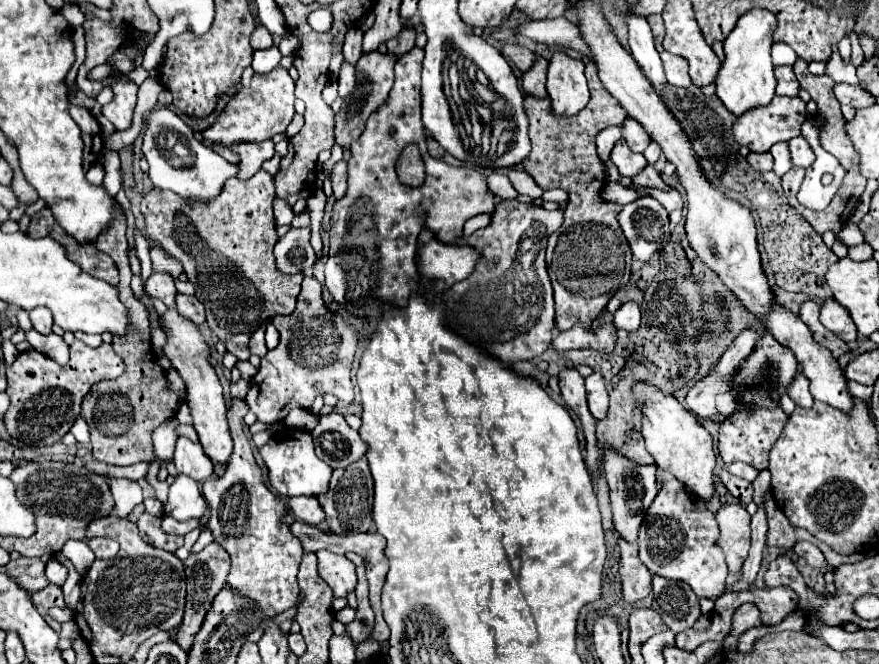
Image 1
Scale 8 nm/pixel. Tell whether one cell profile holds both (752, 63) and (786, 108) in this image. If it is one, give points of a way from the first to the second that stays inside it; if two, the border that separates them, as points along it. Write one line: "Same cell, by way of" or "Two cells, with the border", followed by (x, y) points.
Two cells, with the border (735, 118), (739, 118), (739, 116), (744, 115), (744, 113), (747, 113), (752, 109), (768, 106), (772, 102), (772, 99), (775, 97), (775, 94)

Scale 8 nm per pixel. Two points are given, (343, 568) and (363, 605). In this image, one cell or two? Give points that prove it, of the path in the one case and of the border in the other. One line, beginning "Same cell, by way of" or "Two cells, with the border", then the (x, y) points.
Two cells, with the border (344, 553), (355, 565), (357, 585), (354, 592)

